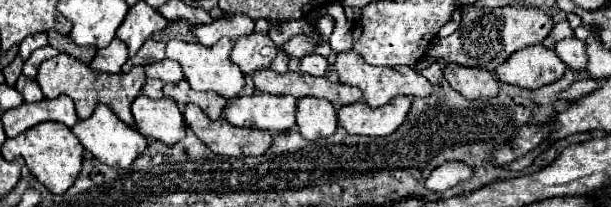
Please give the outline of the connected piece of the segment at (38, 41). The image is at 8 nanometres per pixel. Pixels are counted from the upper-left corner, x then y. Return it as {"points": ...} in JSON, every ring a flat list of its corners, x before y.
{"points":[[42,32,42,34,32,34,32,36,28,36,28,38,22,40,22,44,20,44,20,56,22,56,24,60,28,60,28,56,30,56,34,50,44,48,44,46,48,46,46,34,44,34,44,32]]}

